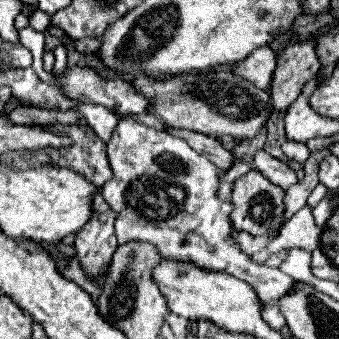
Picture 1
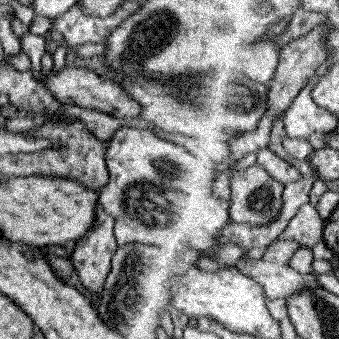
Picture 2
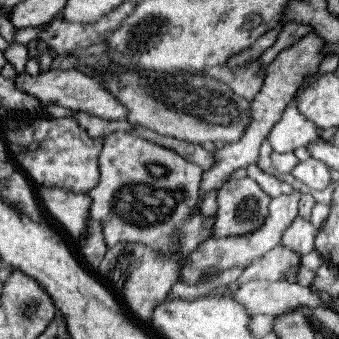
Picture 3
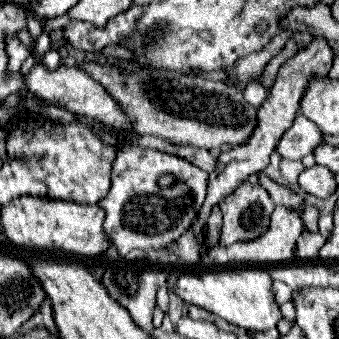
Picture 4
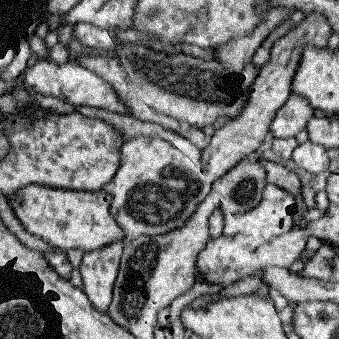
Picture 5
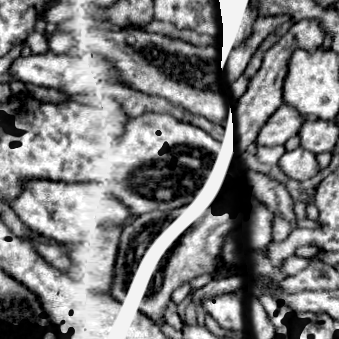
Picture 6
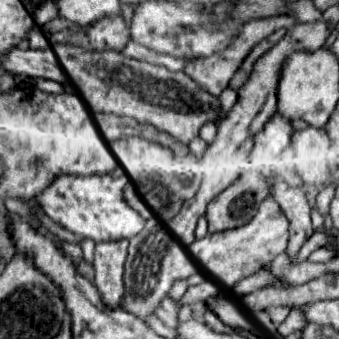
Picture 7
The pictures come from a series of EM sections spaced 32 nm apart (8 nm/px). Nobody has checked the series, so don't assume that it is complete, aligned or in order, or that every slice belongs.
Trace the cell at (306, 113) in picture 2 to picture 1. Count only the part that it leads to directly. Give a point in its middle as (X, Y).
(302, 123)

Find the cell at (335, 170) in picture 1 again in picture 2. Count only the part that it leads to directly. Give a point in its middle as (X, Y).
(328, 164)

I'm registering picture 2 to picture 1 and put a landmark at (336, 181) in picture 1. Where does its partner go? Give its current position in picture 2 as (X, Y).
(338, 176)

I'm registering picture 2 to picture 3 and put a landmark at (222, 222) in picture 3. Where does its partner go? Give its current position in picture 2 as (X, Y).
(234, 209)

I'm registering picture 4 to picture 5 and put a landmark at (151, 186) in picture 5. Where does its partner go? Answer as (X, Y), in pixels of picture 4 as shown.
(146, 197)

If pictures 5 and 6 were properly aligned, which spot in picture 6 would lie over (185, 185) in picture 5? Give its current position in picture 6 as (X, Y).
(202, 163)

